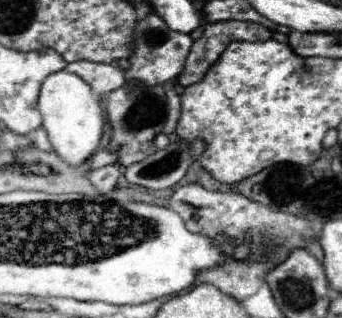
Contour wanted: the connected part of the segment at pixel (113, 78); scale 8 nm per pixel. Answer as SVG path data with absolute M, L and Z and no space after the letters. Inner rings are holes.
M74 61L66 65L66 71L80 75L98 95L106 95L126 83L124 71L108 65L108 63L94 63L94 61Z

